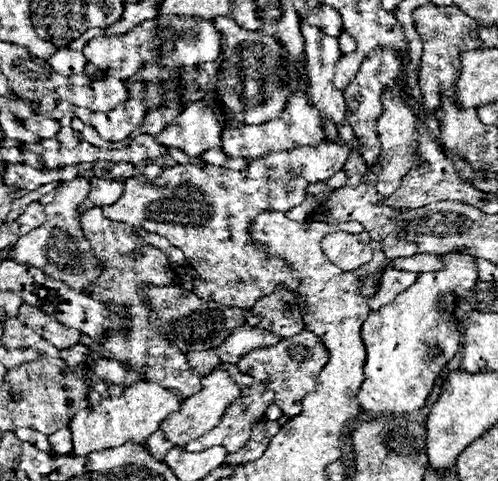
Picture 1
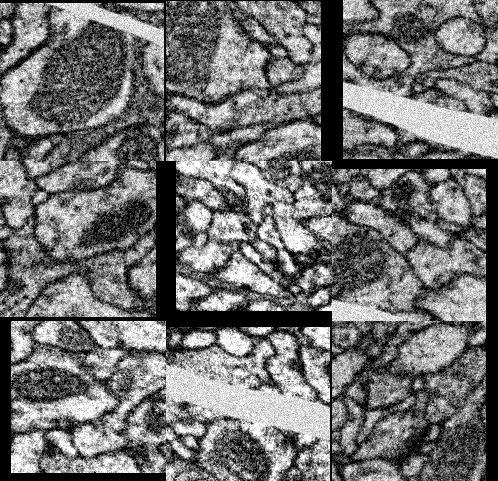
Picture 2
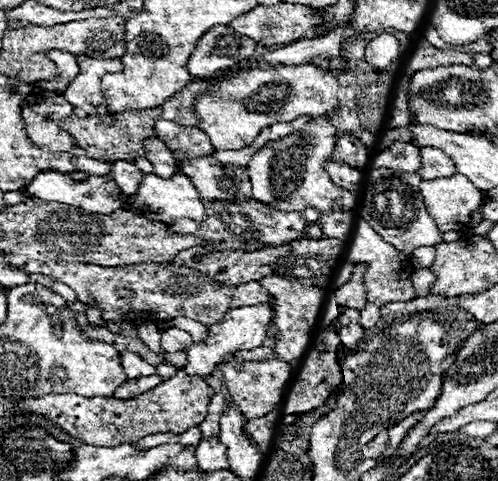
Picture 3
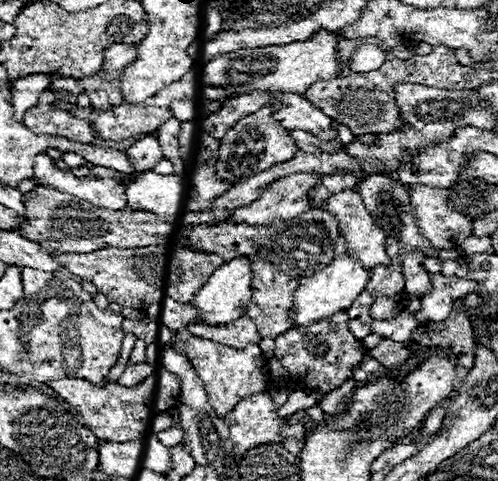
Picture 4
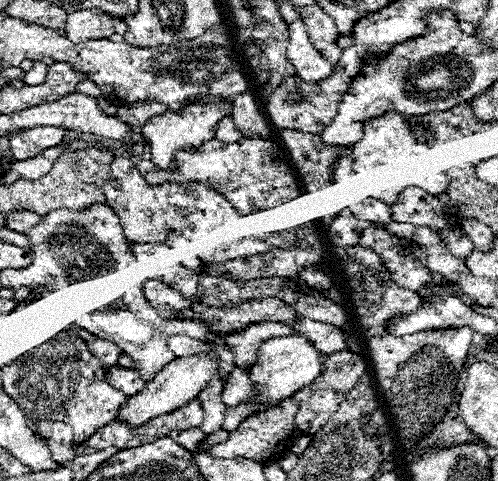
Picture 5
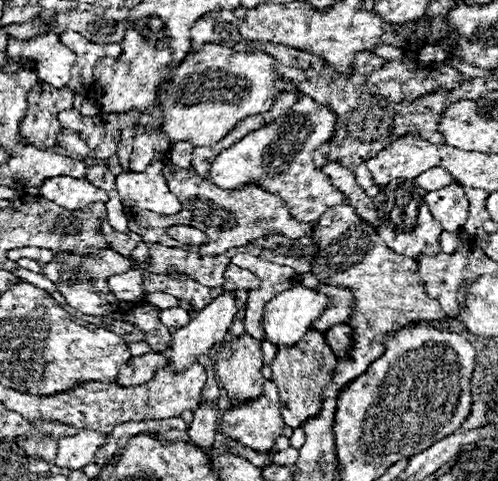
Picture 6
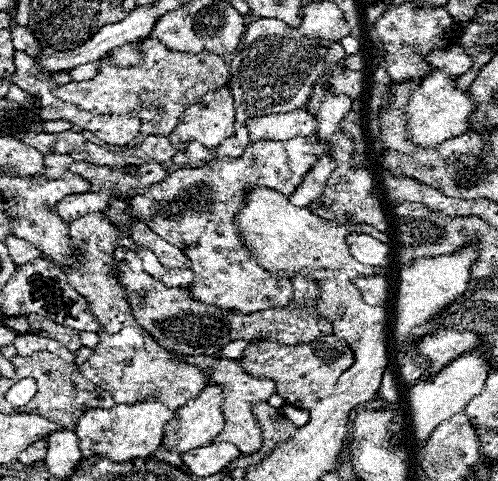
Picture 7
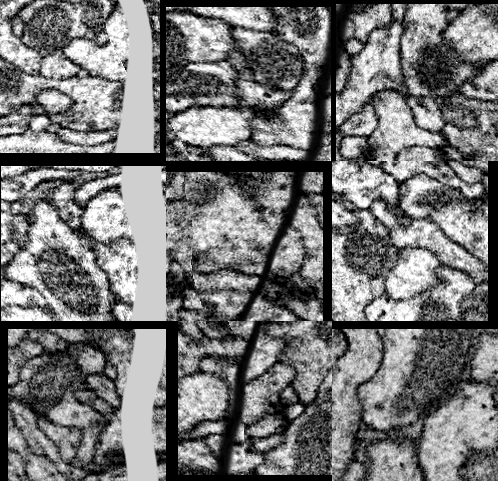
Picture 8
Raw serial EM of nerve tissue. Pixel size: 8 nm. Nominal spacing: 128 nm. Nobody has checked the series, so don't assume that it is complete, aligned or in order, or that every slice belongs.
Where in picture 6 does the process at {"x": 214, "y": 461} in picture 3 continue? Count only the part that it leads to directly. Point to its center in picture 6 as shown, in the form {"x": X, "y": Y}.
{"x": 202, "y": 434}

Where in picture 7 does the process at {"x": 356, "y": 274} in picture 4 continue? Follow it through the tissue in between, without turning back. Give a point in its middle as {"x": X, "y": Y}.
{"x": 197, "y": 424}

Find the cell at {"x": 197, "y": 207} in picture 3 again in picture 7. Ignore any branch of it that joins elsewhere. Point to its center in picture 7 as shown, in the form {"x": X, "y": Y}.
{"x": 212, "y": 121}

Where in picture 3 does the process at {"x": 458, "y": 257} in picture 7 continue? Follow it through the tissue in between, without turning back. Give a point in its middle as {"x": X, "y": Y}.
{"x": 401, "y": 369}

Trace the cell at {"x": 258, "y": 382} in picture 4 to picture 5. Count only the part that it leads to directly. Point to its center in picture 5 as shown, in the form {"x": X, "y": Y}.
{"x": 239, "y": 388}

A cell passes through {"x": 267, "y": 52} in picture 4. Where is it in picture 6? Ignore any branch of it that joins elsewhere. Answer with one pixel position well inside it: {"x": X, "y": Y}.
{"x": 210, "y": 94}

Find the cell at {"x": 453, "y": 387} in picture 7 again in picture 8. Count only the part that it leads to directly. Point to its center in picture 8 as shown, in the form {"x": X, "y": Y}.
{"x": 469, "y": 424}

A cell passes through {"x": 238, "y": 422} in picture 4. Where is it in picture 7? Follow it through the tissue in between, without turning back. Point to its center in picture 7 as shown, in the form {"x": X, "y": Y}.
{"x": 243, "y": 392}

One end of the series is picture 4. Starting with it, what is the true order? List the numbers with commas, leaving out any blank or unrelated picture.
4, 3, 6, 2, 5, 8, 1, 7

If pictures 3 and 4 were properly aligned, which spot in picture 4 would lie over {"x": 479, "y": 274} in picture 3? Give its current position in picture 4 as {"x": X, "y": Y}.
{"x": 484, "y": 291}

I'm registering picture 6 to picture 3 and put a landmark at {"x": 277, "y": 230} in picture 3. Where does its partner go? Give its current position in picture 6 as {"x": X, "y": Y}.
{"x": 248, "y": 217}

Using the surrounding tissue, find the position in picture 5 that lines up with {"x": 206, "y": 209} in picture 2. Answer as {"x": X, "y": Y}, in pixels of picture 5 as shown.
{"x": 39, "y": 58}

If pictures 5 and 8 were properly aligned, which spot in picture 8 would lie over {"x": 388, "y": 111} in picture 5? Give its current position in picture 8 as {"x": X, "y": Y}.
{"x": 400, "y": 101}

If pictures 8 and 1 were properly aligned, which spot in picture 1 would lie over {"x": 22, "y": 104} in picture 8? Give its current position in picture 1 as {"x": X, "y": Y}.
{"x": 48, "y": 95}

